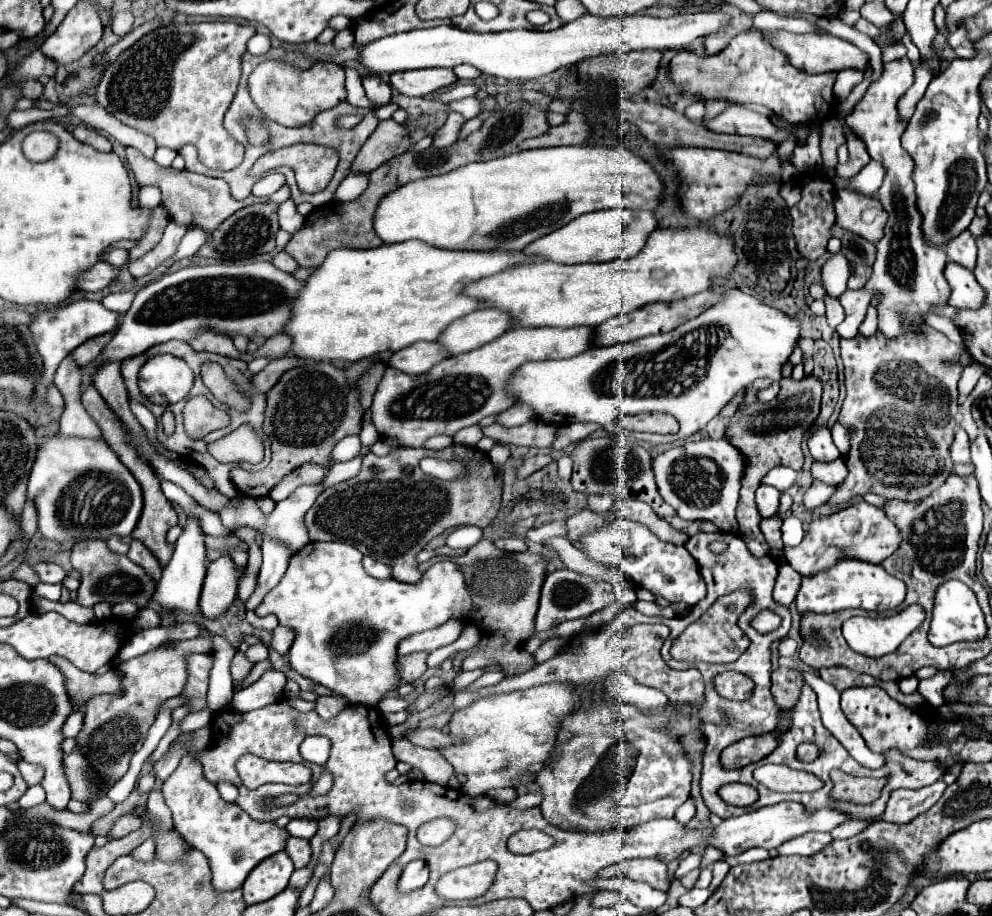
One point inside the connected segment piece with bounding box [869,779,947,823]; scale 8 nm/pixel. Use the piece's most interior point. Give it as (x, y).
(904, 804)

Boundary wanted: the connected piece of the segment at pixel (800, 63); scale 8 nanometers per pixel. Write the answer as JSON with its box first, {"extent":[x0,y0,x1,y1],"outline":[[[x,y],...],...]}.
{"extent":[767,31,869,73],"outline":[[[775,31],[775,33],[767,33],[769,41],[779,47],[789,61],[797,67],[803,69],[807,73],[827,73],[827,71],[843,71],[843,69],[857,69],[861,73],[867,71],[869,65],[869,55],[865,51],[861,51],[859,47],[855,47],[853,43],[829,35],[829,33],[807,33],[807,35],[795,35],[795,33],[787,33],[787,31]]]}

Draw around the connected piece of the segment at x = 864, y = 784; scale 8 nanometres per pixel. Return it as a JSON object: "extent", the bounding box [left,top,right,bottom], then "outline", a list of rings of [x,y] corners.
{"extent":[831,769,883,803],"outline":[[[839,769],[831,771],[833,781],[833,797],[835,799],[851,799],[857,803],[871,803],[879,797],[883,789],[883,779],[859,779],[853,775],[847,775]]]}

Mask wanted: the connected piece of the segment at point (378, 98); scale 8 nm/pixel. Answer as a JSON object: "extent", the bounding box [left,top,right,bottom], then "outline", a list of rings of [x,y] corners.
{"extent":[363,75,391,105],"outline":[[[363,75],[363,87],[375,105],[385,105],[391,101],[391,87],[379,75]]]}

